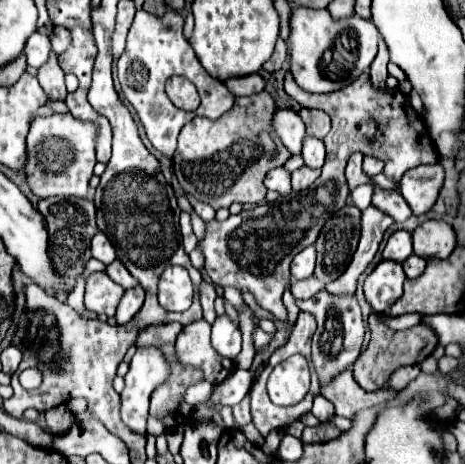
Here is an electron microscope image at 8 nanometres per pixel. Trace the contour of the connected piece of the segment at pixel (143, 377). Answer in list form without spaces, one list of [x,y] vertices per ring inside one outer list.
[[[138,347],[130,371],[126,373],[126,387],[122,391],[122,421],[136,433],[146,433],[148,401],[152,391],[170,375],[170,365],[160,347]]]

